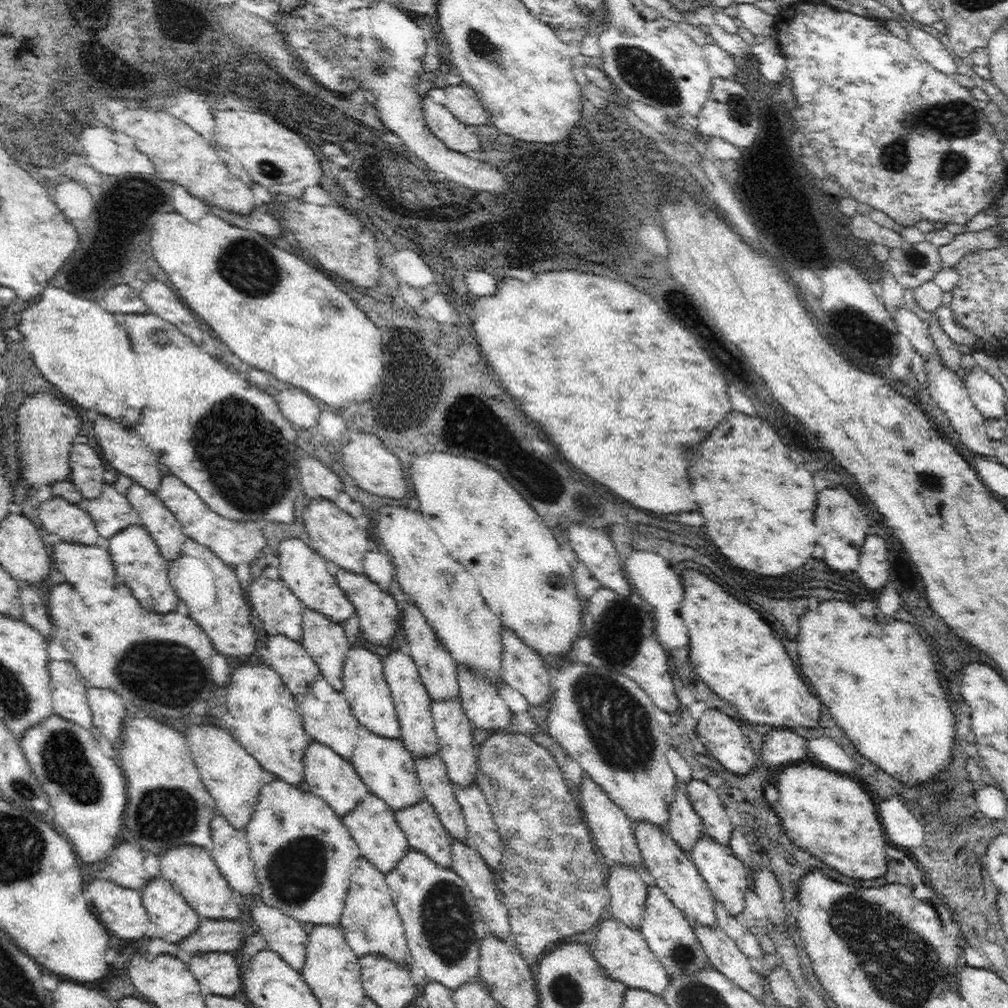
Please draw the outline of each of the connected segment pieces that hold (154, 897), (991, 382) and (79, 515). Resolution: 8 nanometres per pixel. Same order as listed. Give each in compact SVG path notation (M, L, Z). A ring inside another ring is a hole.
M166 877L152 878L140 893L152 922L153 936L176 944L200 926L199 916Z
M974 368L974 372L965 378L967 394L983 416L984 420L1000 420L1007 411L1006 389L983 370Z
M54 498L42 502L39 508L39 518L48 534L60 536L62 542L74 546L96 548L105 545L96 530L92 517L82 507L72 506Z

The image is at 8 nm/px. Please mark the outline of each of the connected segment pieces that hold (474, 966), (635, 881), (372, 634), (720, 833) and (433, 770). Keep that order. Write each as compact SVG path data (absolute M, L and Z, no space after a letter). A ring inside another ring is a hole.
M416 851L408 852L405 860L385 880L403 922L413 966L422 970L429 981L441 984L453 993L479 982L479 956L489 933L476 906L474 895L465 882L453 871L436 867L432 861Z
M612 866L606 877L611 896L609 913L634 932L641 932L645 913L647 887L643 881L643 869L620 869Z
M340 569L335 581L347 601L354 607L359 622L359 630L362 631L366 642L370 642L372 646L388 648L390 642L396 638L401 626L402 616L400 610L396 607L396 601L388 593L384 594L378 586L372 584L363 574L352 574Z
M693 779L684 785L684 791L692 809L702 820L703 834L718 845L728 847L734 826L716 792L705 782Z
M436 756L432 760L420 760L415 763L417 775L419 778L420 786L425 792L425 799L430 802L432 809L436 812L438 819L442 822L444 829L451 835L451 841L454 844L459 843L460 845L469 845L469 833L462 815L462 810L456 797L456 787L451 783L449 779L446 765L443 760Z

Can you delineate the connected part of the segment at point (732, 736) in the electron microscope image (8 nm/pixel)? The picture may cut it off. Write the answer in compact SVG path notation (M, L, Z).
M707 709L694 726L706 754L716 759L728 772L745 776L754 768L756 754L750 741L742 736L738 724L717 709Z

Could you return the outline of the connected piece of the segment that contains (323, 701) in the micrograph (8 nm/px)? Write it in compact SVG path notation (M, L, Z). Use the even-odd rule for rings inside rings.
M319 674L306 696L299 700L298 707L308 738L327 746L340 758L350 761L358 751L358 746L362 744L362 739L358 735L359 724L343 694L336 692Z

